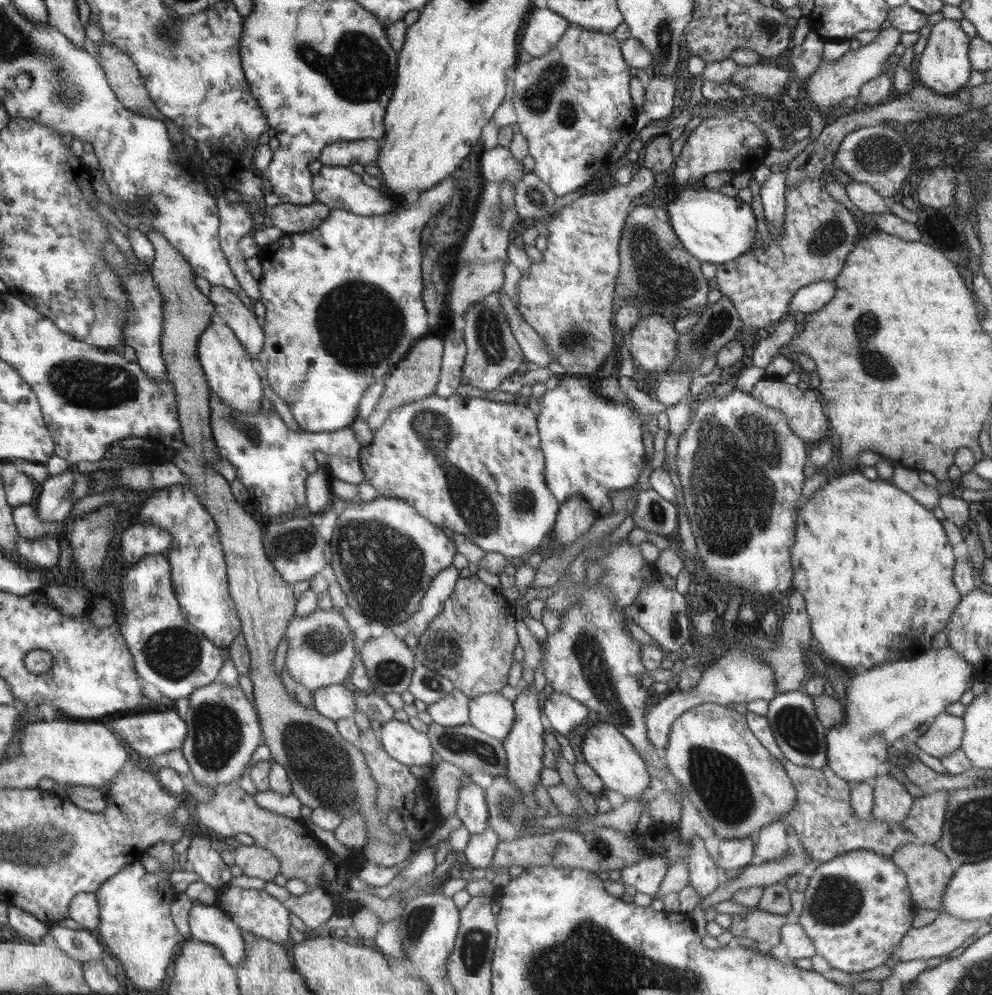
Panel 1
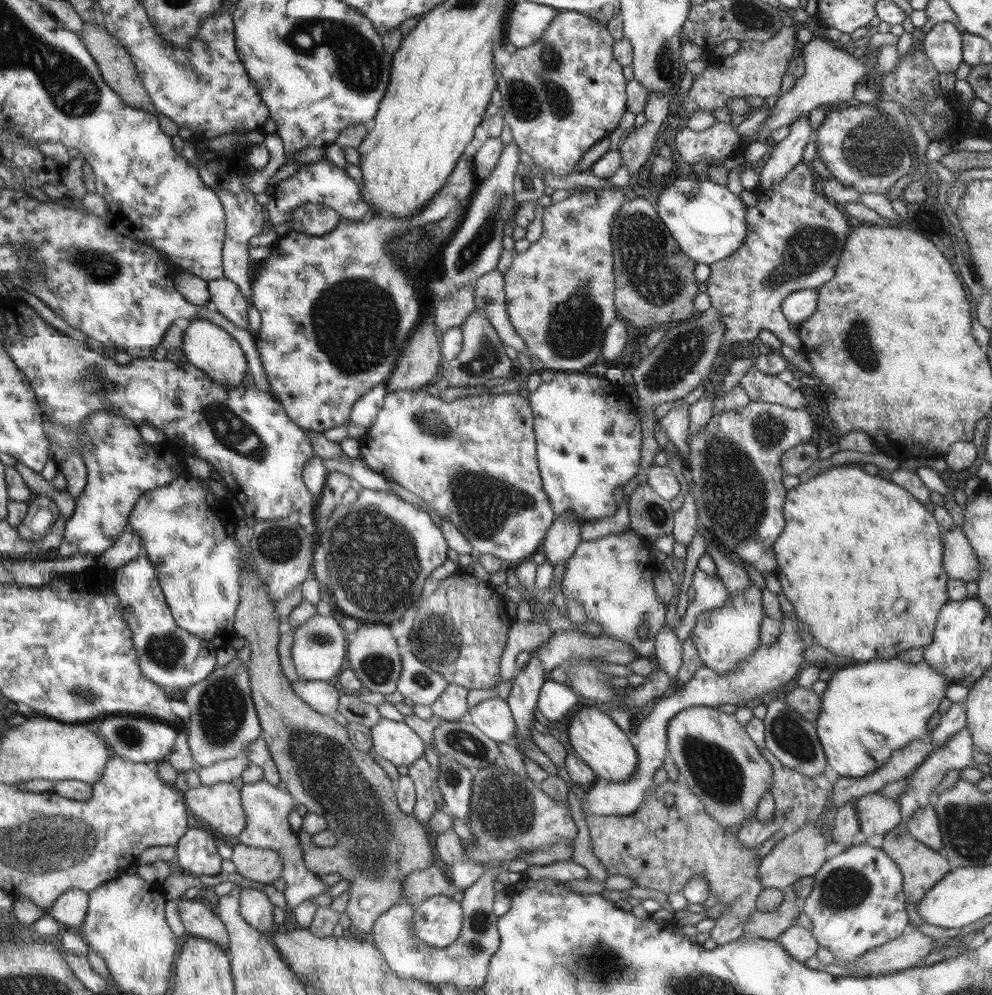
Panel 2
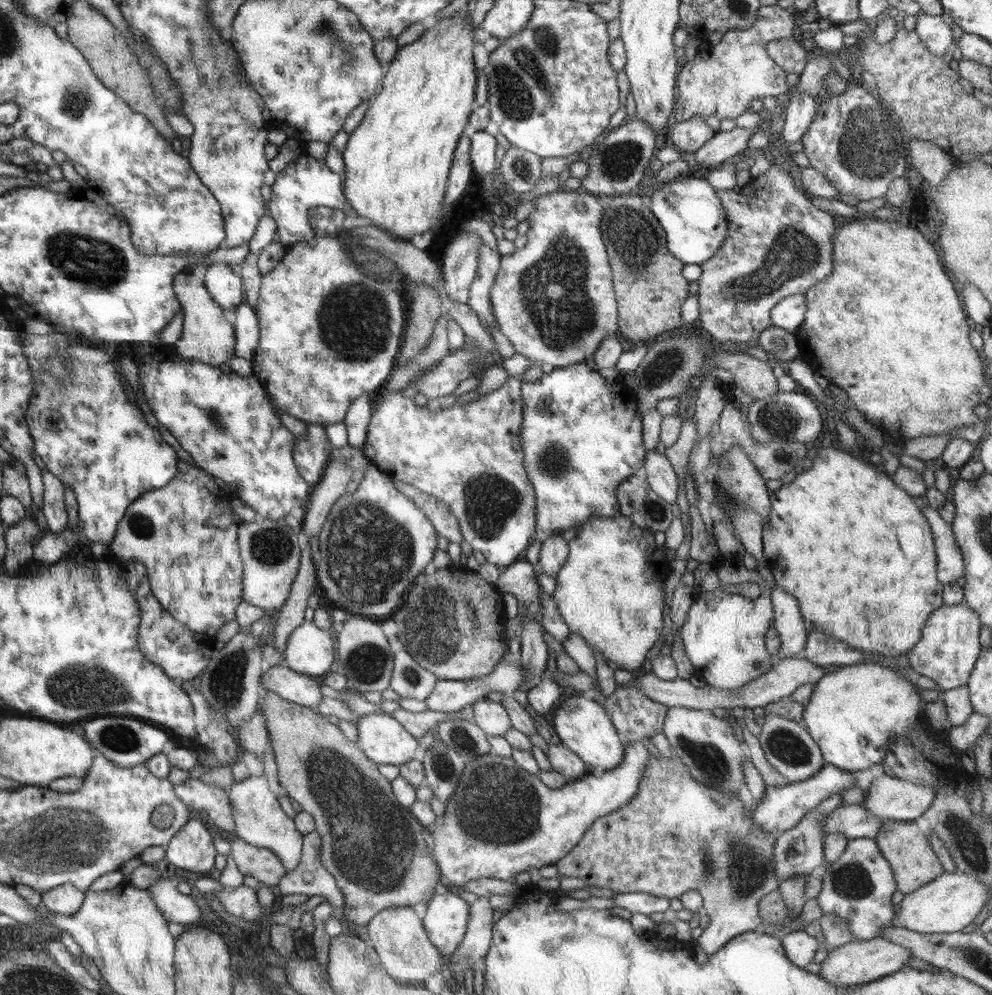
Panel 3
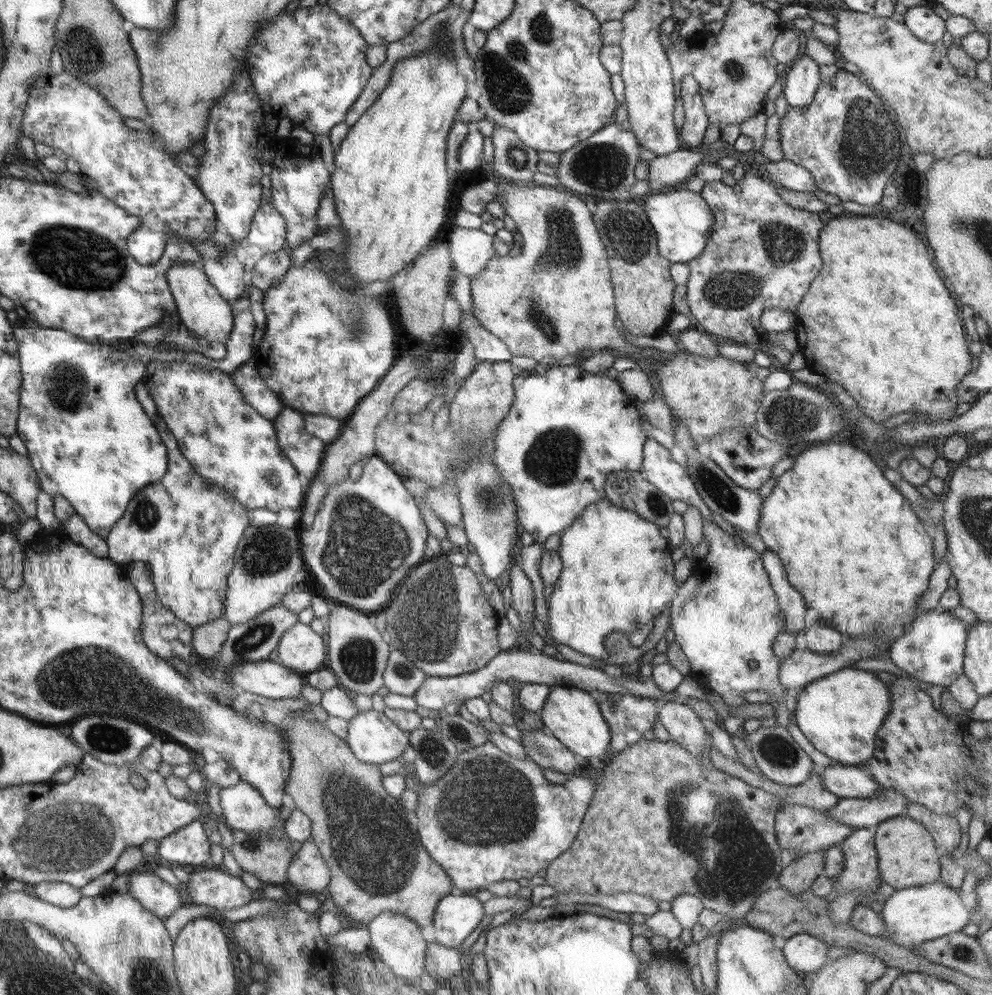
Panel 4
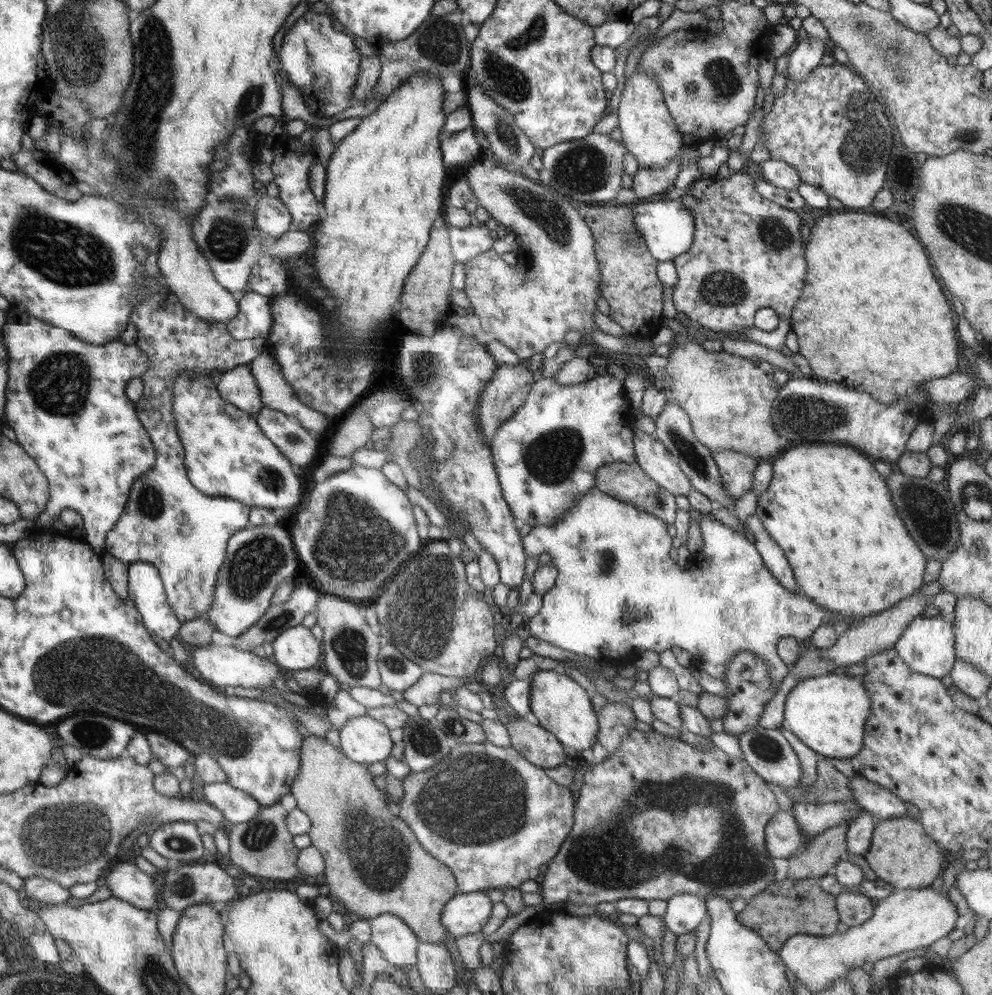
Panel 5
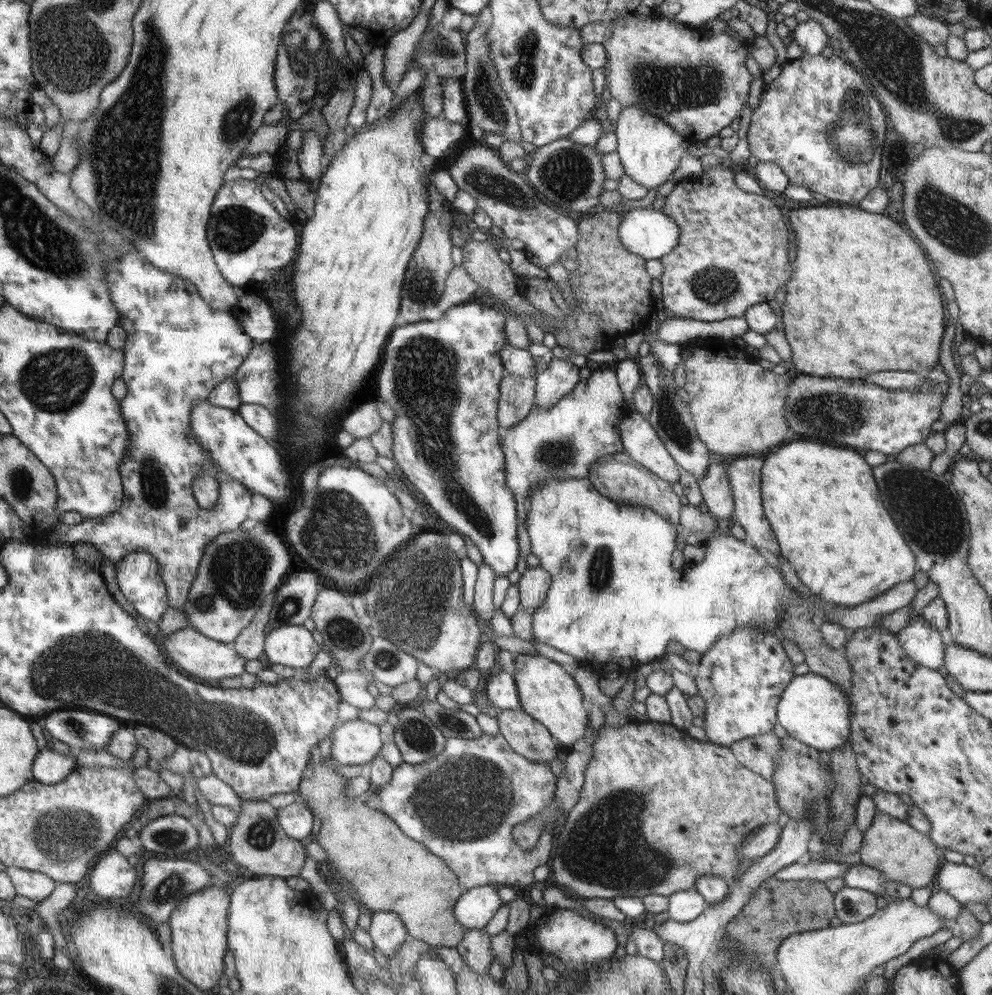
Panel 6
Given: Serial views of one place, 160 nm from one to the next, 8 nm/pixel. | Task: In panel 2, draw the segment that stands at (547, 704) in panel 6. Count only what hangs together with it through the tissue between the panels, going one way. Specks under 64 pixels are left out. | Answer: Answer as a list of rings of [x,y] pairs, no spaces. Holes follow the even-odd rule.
[[[598,704],[582,707],[572,716],[572,720],[568,722],[568,738],[574,752],[593,770],[598,779],[626,782],[634,776],[638,768],[635,746],[630,743],[626,732],[614,723],[606,709]]]

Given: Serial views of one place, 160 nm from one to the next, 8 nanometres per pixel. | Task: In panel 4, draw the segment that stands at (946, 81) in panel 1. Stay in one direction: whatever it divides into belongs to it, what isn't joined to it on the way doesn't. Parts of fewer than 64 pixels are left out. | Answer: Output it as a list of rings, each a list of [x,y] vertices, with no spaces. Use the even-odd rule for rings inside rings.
[[[932,6],[907,9],[903,22],[920,40],[935,43],[946,32],[945,20],[934,13]]]

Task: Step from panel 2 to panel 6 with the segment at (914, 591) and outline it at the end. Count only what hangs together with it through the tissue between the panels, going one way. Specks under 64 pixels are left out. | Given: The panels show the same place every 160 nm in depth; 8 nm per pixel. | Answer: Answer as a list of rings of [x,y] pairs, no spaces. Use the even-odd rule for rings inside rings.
[[[810,438],[793,440],[790,444],[783,444],[772,450],[766,456],[763,456],[760,479],[763,511],[771,524],[772,530],[775,532],[781,550],[781,556],[790,562],[790,565],[794,568],[794,572],[796,572],[802,584],[807,586],[822,600],[825,600],[826,603],[851,607],[862,604],[863,602],[868,602],[876,598],[879,594],[889,591],[890,588],[895,587],[895,584],[912,581],[914,573],[918,572],[916,557],[906,544],[905,536],[900,534],[900,530],[896,528],[896,524],[894,524],[894,520],[890,518],[888,510],[886,510],[884,504],[880,502],[878,486],[876,486],[876,480],[874,480],[870,468],[872,468],[872,466],[864,460],[864,457],[860,456],[860,454],[855,452],[851,447],[834,448],[834,445],[828,446],[828,444]]]

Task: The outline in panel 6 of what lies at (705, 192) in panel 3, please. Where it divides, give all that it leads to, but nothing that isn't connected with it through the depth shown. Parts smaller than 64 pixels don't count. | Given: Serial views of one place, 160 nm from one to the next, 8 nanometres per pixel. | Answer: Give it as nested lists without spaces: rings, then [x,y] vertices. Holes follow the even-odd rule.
[[[653,207],[622,210],[618,236],[628,252],[644,260],[659,259],[678,244],[678,225]]]

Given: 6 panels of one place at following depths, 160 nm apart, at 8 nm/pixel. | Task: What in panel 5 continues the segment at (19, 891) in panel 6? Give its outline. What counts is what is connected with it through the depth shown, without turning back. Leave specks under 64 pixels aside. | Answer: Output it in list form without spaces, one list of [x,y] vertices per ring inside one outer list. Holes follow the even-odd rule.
[[[44,877],[23,879],[21,890],[27,901],[36,899],[46,905],[60,905],[68,900],[68,897],[72,897],[68,888]]]

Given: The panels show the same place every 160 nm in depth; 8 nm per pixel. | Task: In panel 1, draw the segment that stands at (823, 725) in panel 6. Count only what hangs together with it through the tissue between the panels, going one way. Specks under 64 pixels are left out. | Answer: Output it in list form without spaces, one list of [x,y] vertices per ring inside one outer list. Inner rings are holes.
[[[949,646],[922,652],[908,659],[882,663],[863,671],[850,671],[846,687],[846,704],[843,706],[845,721],[825,732],[827,766],[832,772],[850,784],[873,782],[878,776],[888,774],[884,761],[891,754],[889,748],[898,745],[902,736],[918,728],[926,720],[936,718],[946,707],[958,702],[974,682],[971,666]]]

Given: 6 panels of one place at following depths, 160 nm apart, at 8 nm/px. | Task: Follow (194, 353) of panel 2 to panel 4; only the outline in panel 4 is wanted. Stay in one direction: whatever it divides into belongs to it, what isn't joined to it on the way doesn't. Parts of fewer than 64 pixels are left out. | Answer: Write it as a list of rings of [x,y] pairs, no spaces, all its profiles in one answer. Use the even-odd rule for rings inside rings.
[[[173,264],[168,270],[168,286],[177,304],[176,316],[192,334],[211,341],[227,342],[232,330],[233,308],[222,298],[218,288],[210,284],[209,277],[200,265]]]

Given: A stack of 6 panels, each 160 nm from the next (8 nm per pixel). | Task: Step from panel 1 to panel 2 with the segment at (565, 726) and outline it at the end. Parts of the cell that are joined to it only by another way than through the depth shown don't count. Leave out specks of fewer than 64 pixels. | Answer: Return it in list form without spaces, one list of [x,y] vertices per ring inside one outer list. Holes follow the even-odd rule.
[[[546,680],[541,686],[537,710],[540,710],[550,722],[554,723],[570,716],[576,710],[578,695],[564,683]]]

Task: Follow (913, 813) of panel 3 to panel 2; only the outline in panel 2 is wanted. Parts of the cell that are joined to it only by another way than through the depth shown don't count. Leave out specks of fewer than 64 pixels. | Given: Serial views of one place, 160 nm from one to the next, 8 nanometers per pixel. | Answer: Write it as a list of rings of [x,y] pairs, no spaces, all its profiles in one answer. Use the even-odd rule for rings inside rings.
[[[964,728],[960,732],[954,734],[954,736],[952,736],[948,742],[940,746],[940,748],[936,748],[928,753],[927,757],[924,759],[924,763],[908,777],[908,786],[906,786],[904,794],[896,799],[896,803],[900,805],[900,815],[902,815],[902,820],[908,820],[913,815],[912,813],[914,813],[914,811],[930,804],[934,804],[934,789],[942,783],[944,776],[946,776],[950,769],[973,768],[974,762],[972,761],[975,755],[974,750],[971,730]]]

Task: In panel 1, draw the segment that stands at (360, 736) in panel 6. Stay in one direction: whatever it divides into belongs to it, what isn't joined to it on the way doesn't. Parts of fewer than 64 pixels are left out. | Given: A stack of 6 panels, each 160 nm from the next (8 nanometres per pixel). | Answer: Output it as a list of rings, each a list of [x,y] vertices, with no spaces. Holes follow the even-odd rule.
[[[392,719],[381,726],[381,743],[386,752],[400,764],[430,766],[433,745],[426,733],[418,732],[410,724]]]

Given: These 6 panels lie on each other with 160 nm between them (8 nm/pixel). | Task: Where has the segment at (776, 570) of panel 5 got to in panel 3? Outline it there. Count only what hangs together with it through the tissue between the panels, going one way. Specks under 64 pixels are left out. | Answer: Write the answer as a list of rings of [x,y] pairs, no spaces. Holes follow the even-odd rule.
[[[778,583],[771,588],[771,601],[774,609],[773,627],[781,638],[781,649],[771,655],[774,664],[778,659],[800,656],[810,624],[802,616],[799,602]]]

